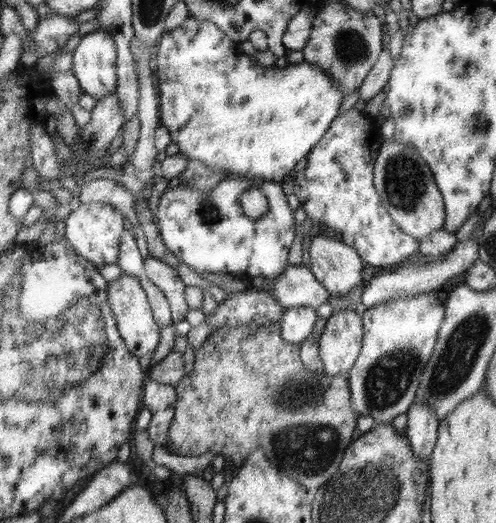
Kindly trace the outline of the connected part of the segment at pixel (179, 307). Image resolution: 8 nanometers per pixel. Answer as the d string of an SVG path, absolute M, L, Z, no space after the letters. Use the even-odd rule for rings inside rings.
M149 255L144 260L143 269L144 275L162 290L164 297L169 301L174 323L184 321L189 309L184 301L184 283L176 275L176 267Z

